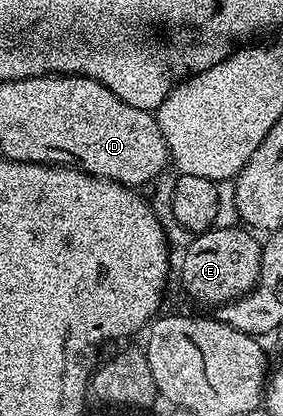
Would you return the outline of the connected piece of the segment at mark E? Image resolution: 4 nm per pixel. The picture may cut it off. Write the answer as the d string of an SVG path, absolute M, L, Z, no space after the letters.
M215 226L206 232L197 233L185 245L182 256L182 284L194 300L202 304L221 306L230 304L242 296L248 296L258 285L262 244L253 231L245 227L222 228Z

